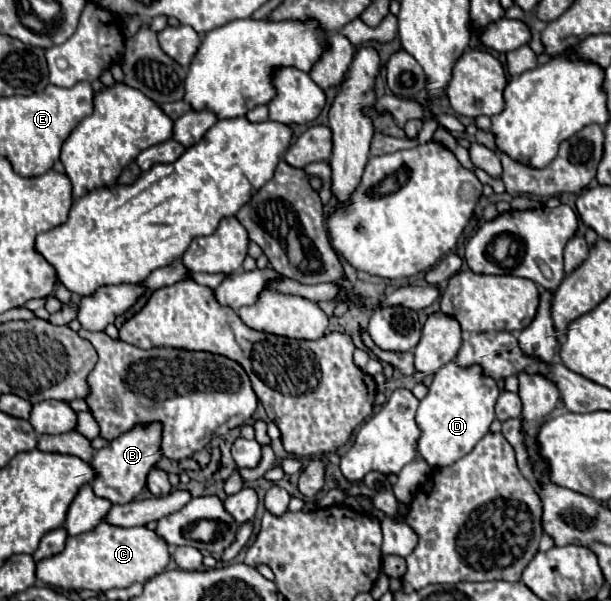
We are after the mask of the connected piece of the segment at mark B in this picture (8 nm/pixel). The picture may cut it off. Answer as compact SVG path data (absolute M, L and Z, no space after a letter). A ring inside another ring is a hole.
M153 423L145 427L135 427L129 433L113 439L107 447L99 449L91 459L91 467L95 471L95 479L91 481L93 493L97 497L111 501L113 505L131 503L145 487L149 469L161 459L159 443L161 443L161 425Z

